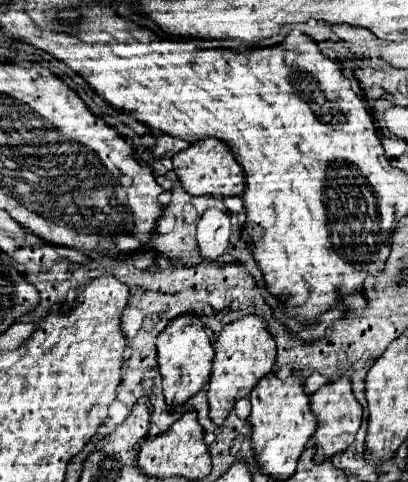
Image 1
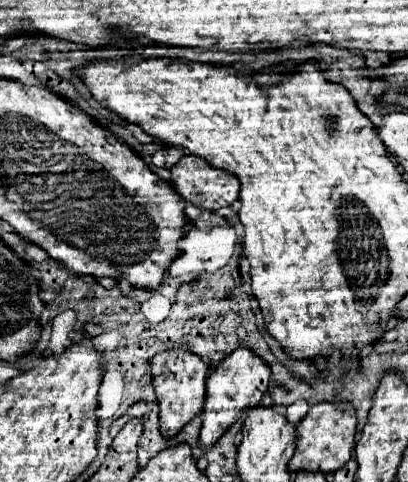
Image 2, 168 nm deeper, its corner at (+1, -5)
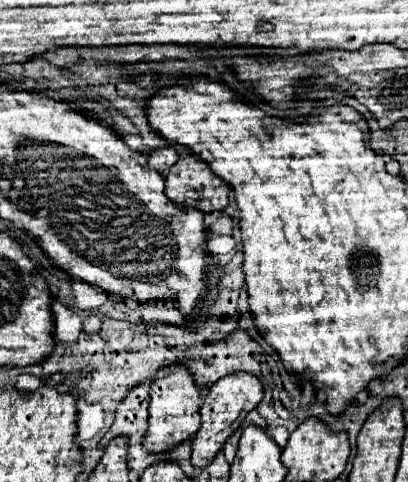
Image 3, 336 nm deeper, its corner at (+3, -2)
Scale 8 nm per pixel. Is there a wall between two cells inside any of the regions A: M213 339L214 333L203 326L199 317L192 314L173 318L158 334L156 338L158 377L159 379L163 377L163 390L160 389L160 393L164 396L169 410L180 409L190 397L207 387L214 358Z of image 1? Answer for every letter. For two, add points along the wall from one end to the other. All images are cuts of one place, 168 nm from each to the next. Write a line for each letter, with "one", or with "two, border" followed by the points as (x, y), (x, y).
A: one

